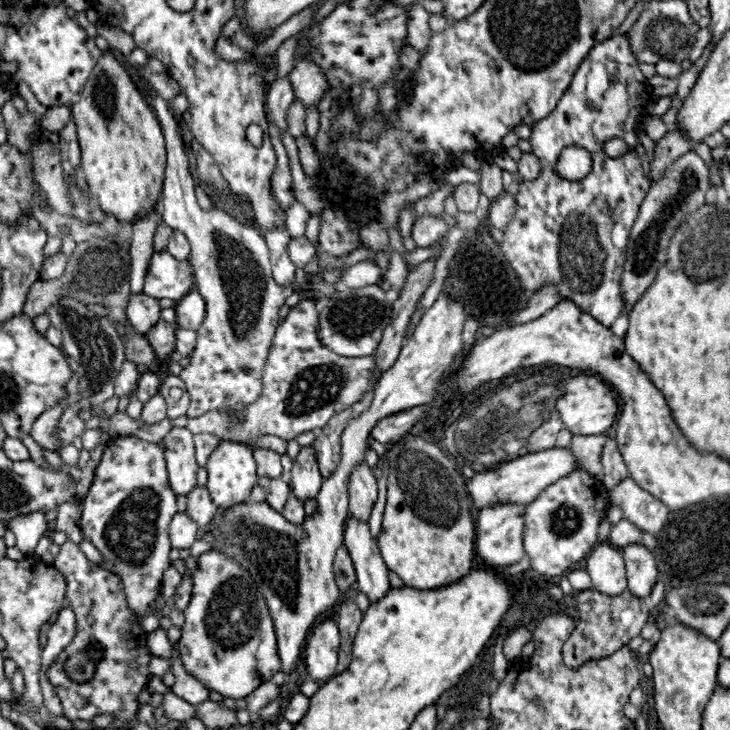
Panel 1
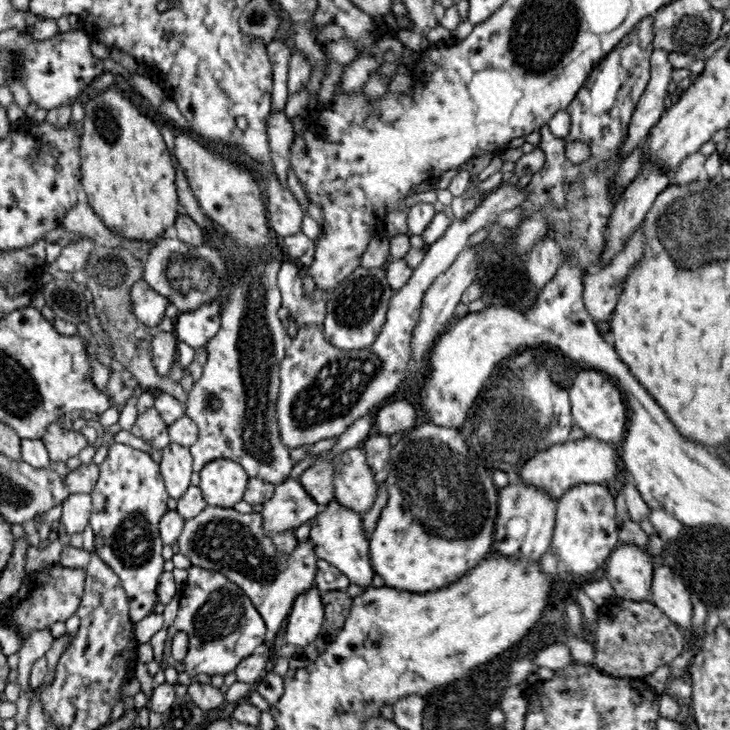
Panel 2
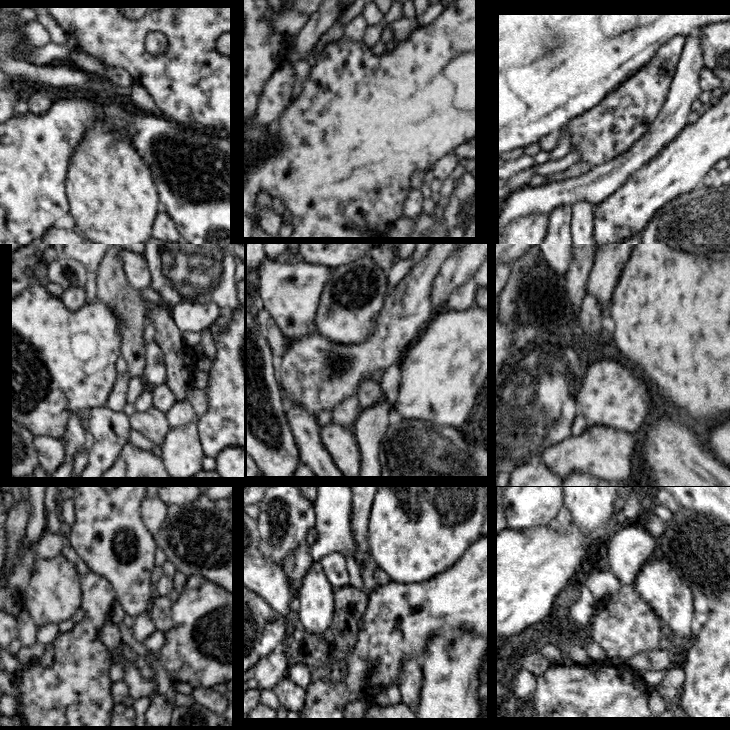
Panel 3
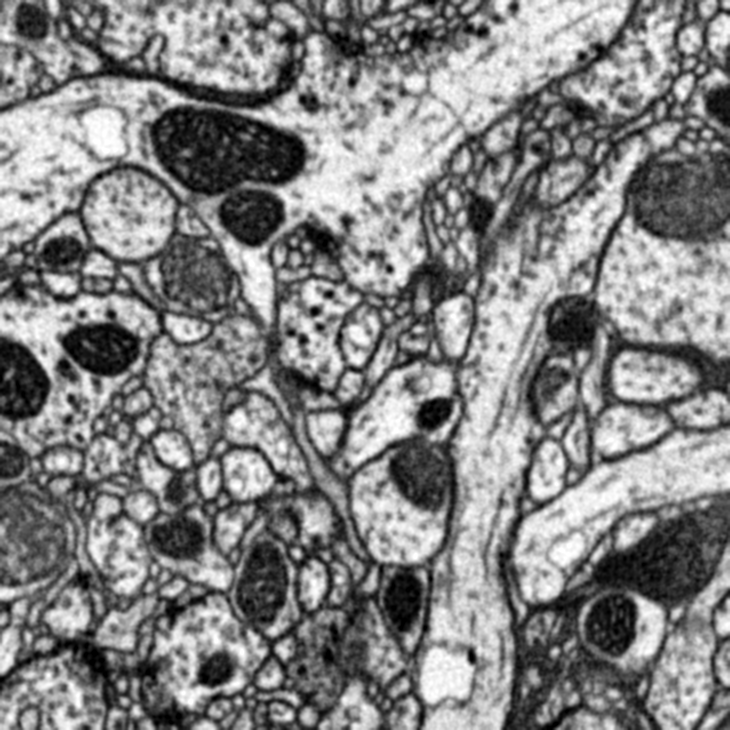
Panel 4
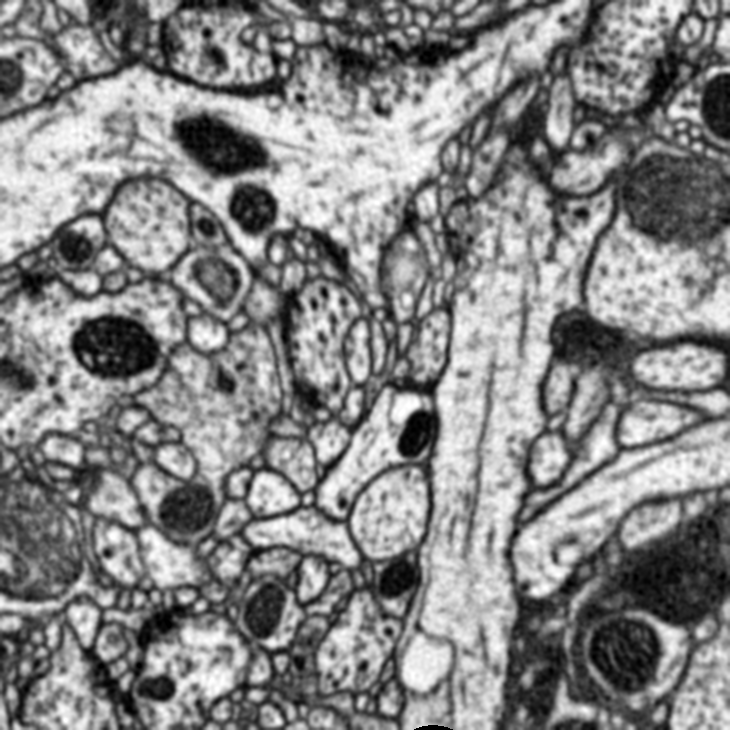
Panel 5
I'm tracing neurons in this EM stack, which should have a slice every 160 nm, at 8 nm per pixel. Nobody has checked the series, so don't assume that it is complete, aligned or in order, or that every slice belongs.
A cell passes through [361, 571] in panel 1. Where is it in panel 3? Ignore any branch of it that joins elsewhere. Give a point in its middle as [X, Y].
[332, 509]

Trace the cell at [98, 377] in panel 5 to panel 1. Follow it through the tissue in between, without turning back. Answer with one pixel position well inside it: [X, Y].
[16, 374]

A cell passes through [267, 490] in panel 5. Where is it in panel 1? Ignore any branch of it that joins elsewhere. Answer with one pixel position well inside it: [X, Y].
[231, 473]

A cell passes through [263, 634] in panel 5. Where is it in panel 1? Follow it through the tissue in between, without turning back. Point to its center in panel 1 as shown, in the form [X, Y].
[305, 482]

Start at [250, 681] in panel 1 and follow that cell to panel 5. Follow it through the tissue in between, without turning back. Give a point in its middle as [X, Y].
[190, 662]

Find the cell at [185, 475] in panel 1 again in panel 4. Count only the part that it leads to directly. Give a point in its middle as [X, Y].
[172, 450]

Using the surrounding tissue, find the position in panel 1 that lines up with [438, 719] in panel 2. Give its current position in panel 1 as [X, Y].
[452, 705]

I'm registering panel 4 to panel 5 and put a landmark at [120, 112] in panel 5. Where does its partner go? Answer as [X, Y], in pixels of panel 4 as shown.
[106, 114]

